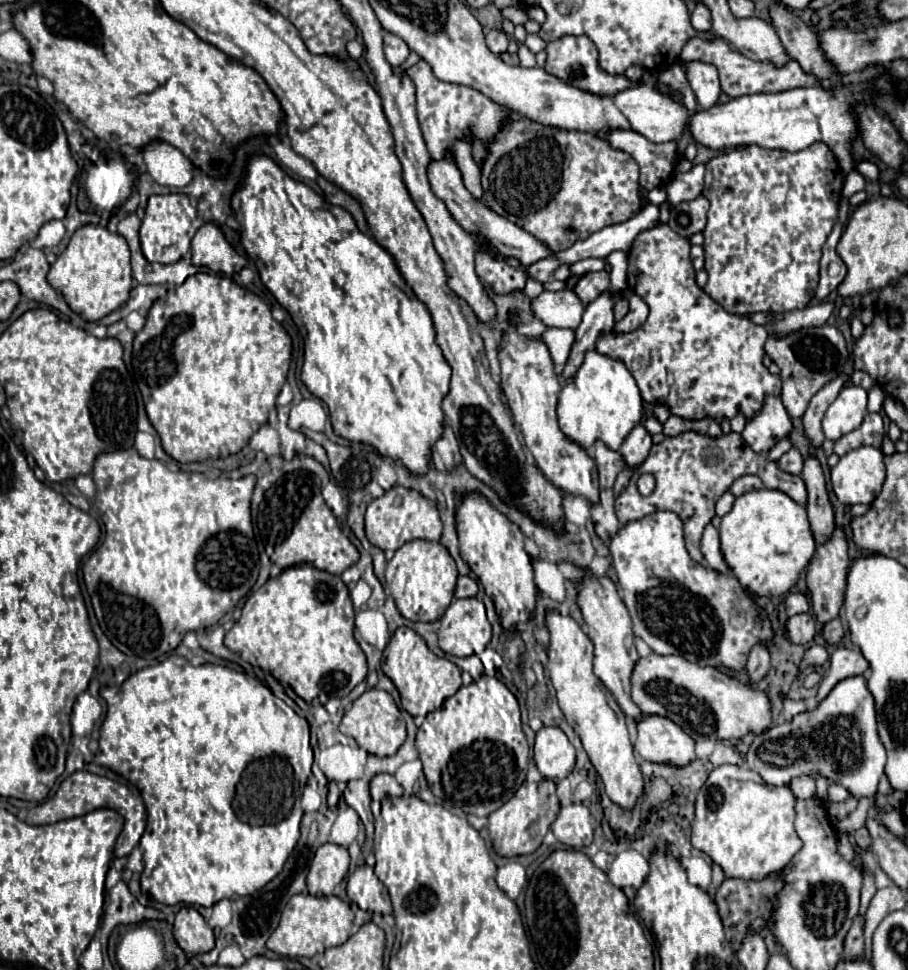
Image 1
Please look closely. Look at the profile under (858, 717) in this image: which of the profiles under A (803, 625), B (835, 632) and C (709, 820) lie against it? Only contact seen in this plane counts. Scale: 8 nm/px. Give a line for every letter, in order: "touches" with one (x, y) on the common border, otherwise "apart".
A: apart
B: apart
C: touches (763, 778)

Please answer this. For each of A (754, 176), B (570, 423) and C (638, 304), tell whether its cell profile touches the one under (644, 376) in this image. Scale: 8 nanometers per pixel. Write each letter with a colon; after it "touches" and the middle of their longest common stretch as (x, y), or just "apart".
A: touches (721, 305)
B: touches (627, 370)
C: touches (647, 315)

